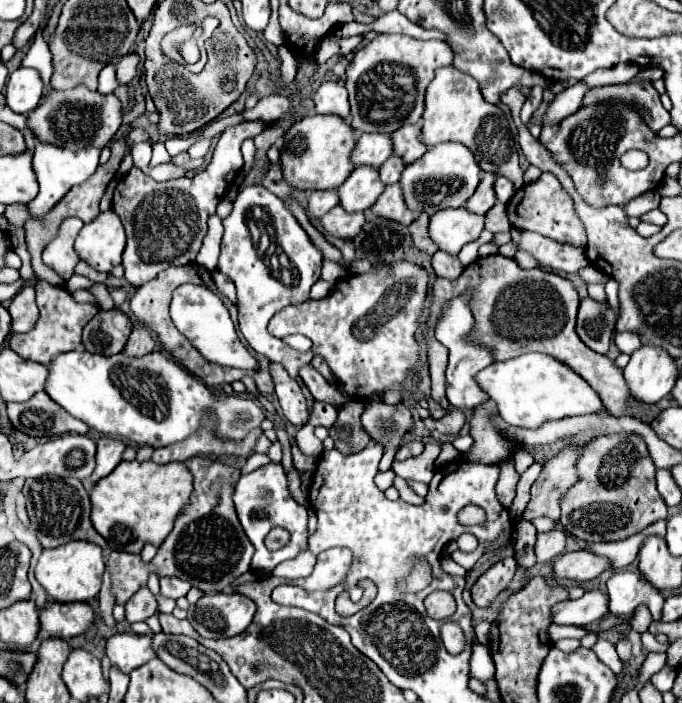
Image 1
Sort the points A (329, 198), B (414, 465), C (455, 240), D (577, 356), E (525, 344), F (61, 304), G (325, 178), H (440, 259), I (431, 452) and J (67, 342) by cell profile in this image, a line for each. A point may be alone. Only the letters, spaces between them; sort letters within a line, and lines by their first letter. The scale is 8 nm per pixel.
A
B I
C
D E
F J
G
H

